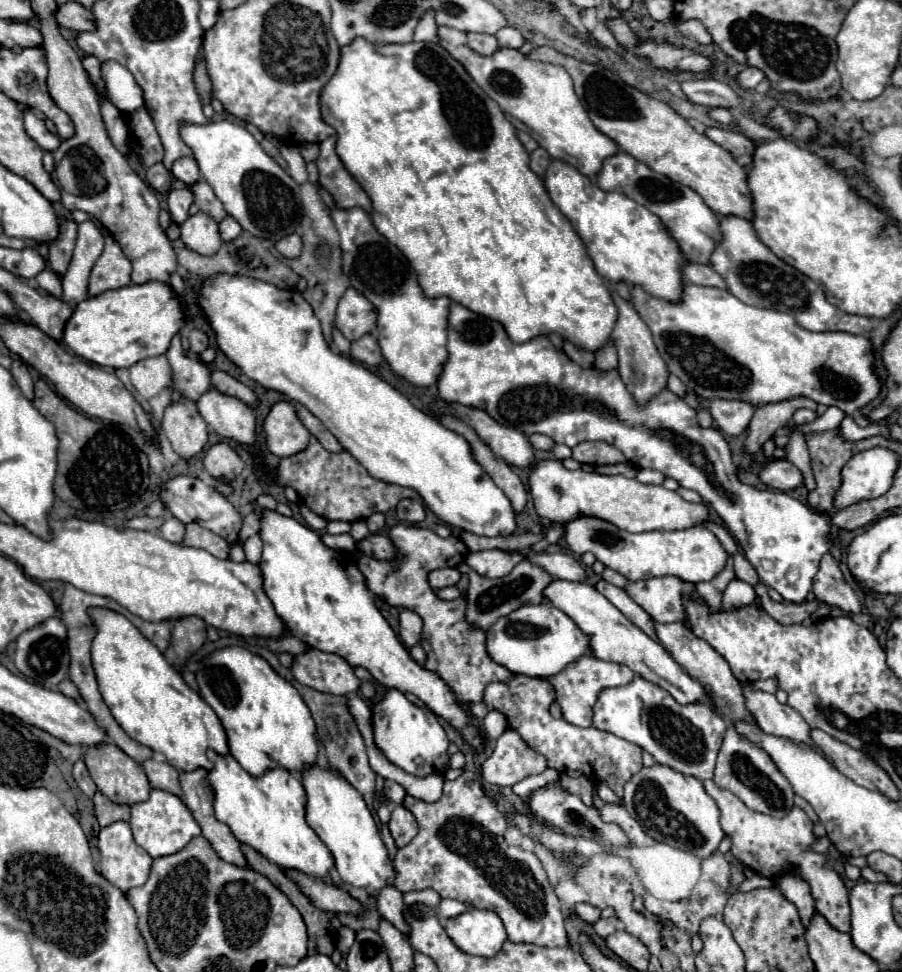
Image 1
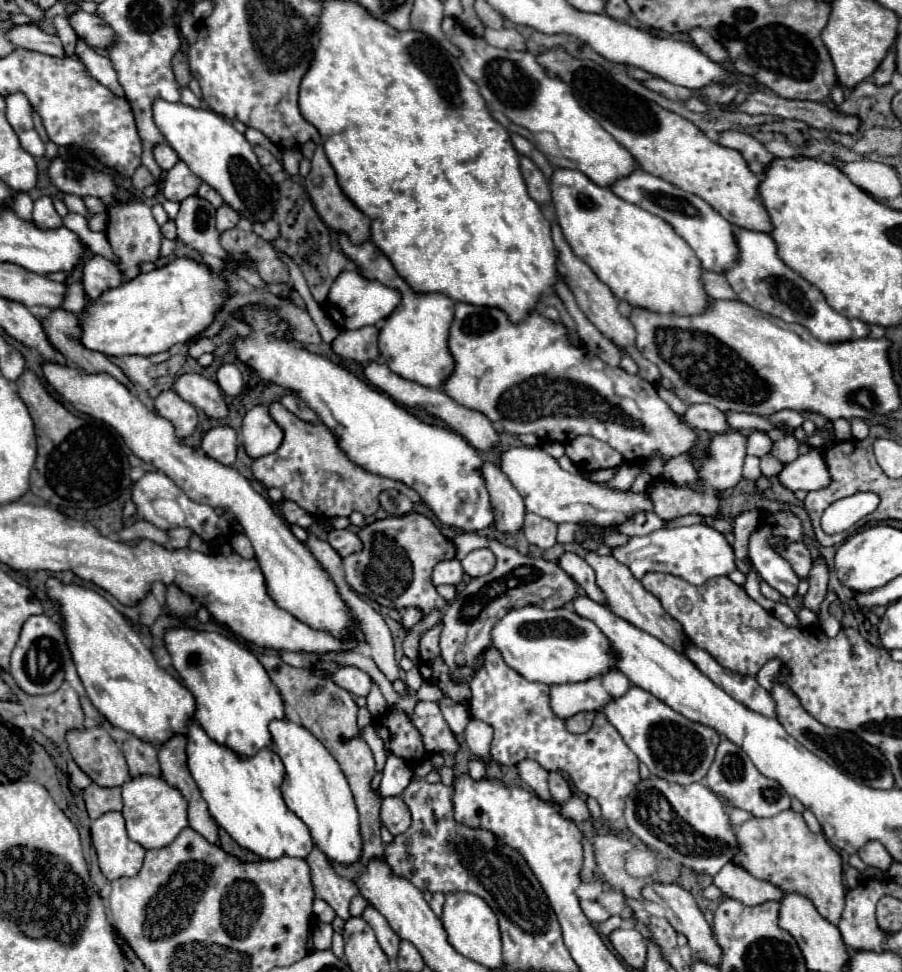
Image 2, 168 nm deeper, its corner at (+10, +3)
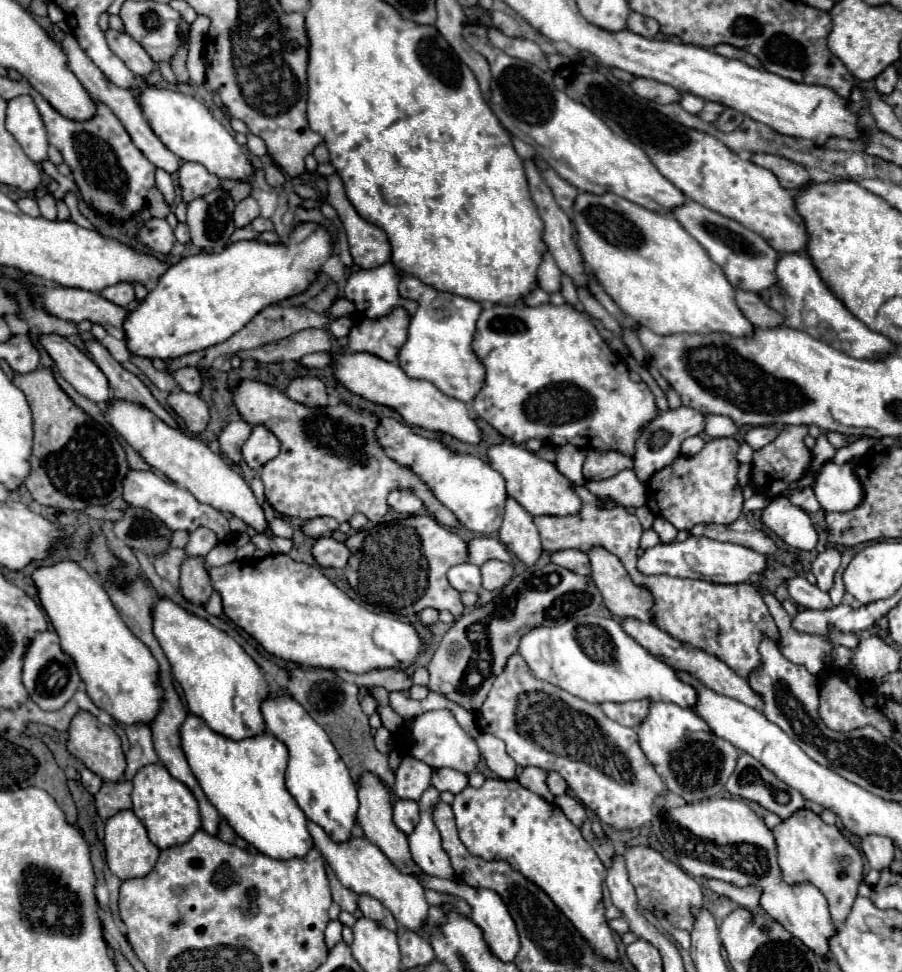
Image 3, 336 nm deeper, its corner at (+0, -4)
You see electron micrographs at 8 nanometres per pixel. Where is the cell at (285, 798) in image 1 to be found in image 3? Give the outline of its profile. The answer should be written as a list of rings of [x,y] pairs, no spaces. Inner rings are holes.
[[[188,714],[182,724],[180,738],[196,780],[240,838],[276,860],[304,858],[314,848],[308,820],[284,784],[288,748],[278,738],[266,732],[256,738],[234,742],[212,732],[206,722],[194,714]]]

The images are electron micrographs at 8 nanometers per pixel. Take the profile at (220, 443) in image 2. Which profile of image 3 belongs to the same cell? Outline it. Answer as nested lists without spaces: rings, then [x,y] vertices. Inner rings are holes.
[[[242,420],[230,422],[218,436],[218,444],[220,444],[218,452],[222,456],[226,456],[232,464],[238,464],[242,460],[242,446],[248,440],[250,432],[252,432],[252,428],[246,422],[242,422]]]

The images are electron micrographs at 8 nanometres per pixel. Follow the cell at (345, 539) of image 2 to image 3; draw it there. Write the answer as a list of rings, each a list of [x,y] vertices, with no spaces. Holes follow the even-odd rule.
[[[332,536],[318,538],[314,548],[312,548],[312,556],[320,566],[330,566],[330,568],[336,568],[336,570],[346,566],[350,554],[352,554],[350,548],[344,542],[332,538]]]

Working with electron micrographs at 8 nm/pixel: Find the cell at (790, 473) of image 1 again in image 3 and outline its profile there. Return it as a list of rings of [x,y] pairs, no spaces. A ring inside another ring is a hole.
[[[826,462],[820,468],[812,490],[820,506],[828,512],[848,512],[860,502],[860,482],[852,478],[852,464]]]

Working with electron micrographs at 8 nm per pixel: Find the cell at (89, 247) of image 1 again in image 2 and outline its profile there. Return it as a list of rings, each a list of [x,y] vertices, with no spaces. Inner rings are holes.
[[[82,263],[70,273],[70,281],[66,285],[68,285],[68,293],[66,293],[62,309],[70,313],[80,313],[86,307],[84,287],[82,287]]]

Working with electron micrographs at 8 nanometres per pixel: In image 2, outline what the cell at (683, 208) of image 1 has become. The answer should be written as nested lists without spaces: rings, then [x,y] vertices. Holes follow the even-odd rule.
[[[642,169],[632,171],[628,177],[616,181],[610,189],[624,201],[630,201],[630,203],[662,217],[664,221],[668,221],[674,227],[674,231],[696,251],[696,255],[700,257],[702,267],[706,271],[726,273],[730,267],[734,267],[734,263],[738,263],[738,245],[734,243],[734,225],[728,223],[718,211],[714,211],[698,195],[686,193],[686,191],[678,189],[676,185],[672,185],[660,177],[654,177]]]

